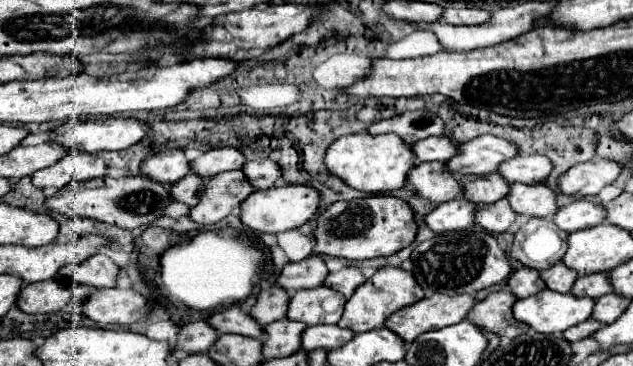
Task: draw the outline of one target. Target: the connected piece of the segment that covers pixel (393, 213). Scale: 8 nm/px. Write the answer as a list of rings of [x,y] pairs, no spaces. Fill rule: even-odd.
[[[371,195],[353,201],[339,201],[317,217],[317,227],[313,231],[315,237],[313,253],[345,259],[387,257],[411,245],[415,233],[417,225],[413,221],[413,211],[405,201],[397,197]]]

